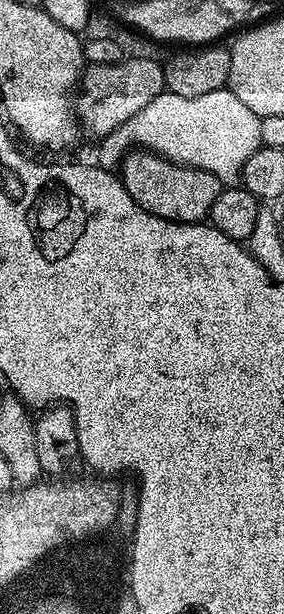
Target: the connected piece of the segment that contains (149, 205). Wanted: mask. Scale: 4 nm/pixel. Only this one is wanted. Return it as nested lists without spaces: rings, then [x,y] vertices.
[[[145,149],[126,152],[120,164],[120,178],[124,189],[128,189],[128,197],[132,197],[140,209],[148,209],[148,213],[156,217],[177,223],[203,222],[209,216],[212,205],[216,205],[216,197],[220,197],[224,190],[224,184],[212,173],[185,167]]]

